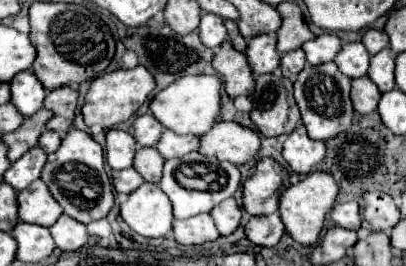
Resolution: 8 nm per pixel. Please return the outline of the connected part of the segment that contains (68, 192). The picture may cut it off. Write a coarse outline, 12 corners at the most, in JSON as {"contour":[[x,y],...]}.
{"contour":[[68,130],[40,180],[82,224],[114,204],[104,150]]}

